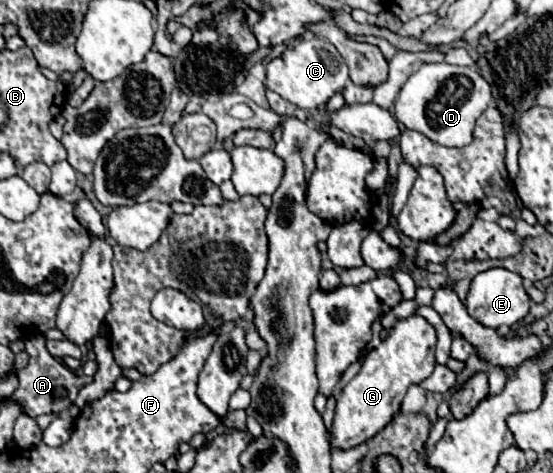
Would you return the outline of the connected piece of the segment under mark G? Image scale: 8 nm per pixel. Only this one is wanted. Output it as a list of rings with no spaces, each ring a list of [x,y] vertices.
[[[413,313],[407,319],[399,319],[387,339],[383,339],[363,361],[361,371],[345,385],[337,399],[335,419],[333,419],[333,445],[339,449],[351,449],[375,433],[379,433],[397,413],[409,385],[421,383],[431,375],[435,367],[435,327],[421,315]]]

